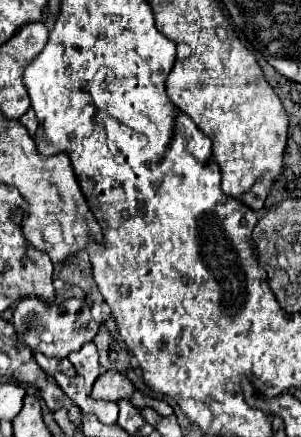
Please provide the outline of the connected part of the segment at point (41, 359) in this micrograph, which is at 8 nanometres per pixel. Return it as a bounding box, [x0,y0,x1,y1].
[35,353,77,377]

